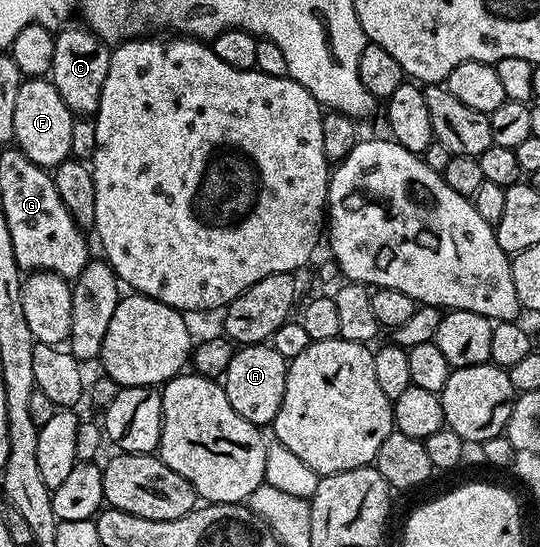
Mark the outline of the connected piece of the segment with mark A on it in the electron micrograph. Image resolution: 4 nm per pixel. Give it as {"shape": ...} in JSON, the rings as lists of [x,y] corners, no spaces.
{"shape":[[[269,343],[235,348],[220,384],[228,395],[228,403],[232,403],[236,410],[236,415],[259,427],[273,426],[280,411],[280,403],[284,403],[287,368],[288,359]]]}

